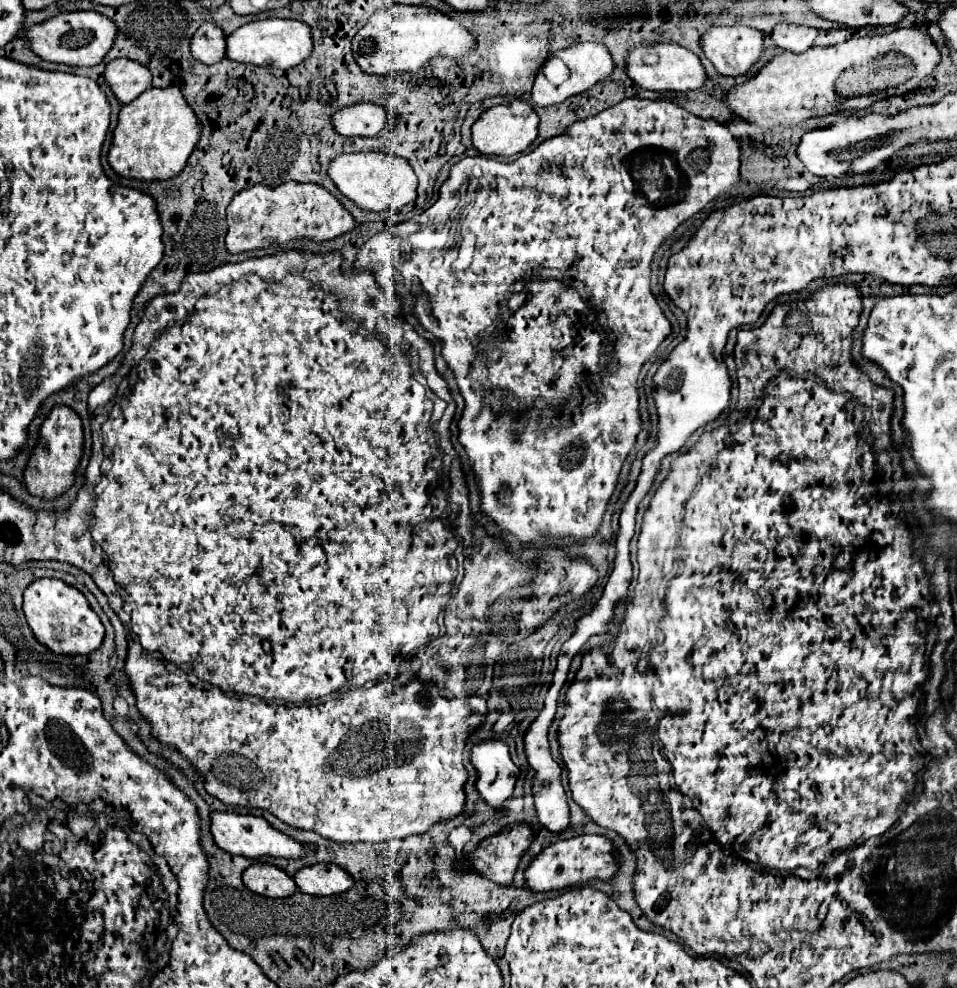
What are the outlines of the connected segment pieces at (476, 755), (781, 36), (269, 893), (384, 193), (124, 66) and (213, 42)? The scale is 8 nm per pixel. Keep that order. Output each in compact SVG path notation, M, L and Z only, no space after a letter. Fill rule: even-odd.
M484 741L472 749L472 765L478 771L476 789L492 809L502 809L514 793L520 769L512 763L504 741Z
M780 23L772 29L772 39L780 49L802 53L814 45L814 39L818 35L818 29L804 27L804 25L788 25Z
M254 863L242 873L244 885L262 895L272 899L284 899L290 897L296 891L296 883L290 875L286 875L282 869L268 865L268 863Z
M382 151L374 153L344 153L330 163L328 169L330 179L336 183L338 191L354 201L360 209L366 211L386 211L386 209L402 209L406 205L414 205L418 179L410 163L402 157L392 157Z
M130 59L110 61L106 65L104 77L122 105L134 101L138 95L152 87L152 73L144 65Z
M202 23L192 37L190 51L198 61L202 61L206 65L222 61L226 57L224 31L220 27L216 27L214 23Z

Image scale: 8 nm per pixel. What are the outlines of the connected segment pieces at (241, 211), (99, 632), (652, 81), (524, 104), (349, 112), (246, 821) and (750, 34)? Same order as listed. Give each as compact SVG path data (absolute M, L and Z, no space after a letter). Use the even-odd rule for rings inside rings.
M282 183L280 187L254 185L234 195L226 209L228 213L228 235L226 247L230 253L244 253L268 247L280 247L296 239L312 239L316 245L332 241L356 227L354 217L344 205L330 195L324 187L312 183Z
M38 579L24 591L24 615L36 639L56 655L86 655L96 651L104 639L104 625L88 599L60 579Z
M658 43L652 47L636 47L630 51L628 59L628 75L636 81L642 89L658 91L658 93L688 93L698 91L706 83L706 71L698 55L690 49L680 47L676 43Z
M512 101L506 105L490 107L472 125L472 143L484 155L514 157L518 153L524 153L536 137L538 137L538 115L528 101Z
M358 103L340 109L332 121L334 129L344 137L376 137L388 127L392 115L382 105Z
M230 811L212 813L212 835L218 847L222 847L230 855L242 855L248 859L258 857L282 857L282 859L300 859L306 855L304 845L294 841L292 837L284 835L282 831L270 827L268 821L254 815L240 815Z
M712 27L702 35L702 49L720 75L746 75L764 51L764 33L752 27Z

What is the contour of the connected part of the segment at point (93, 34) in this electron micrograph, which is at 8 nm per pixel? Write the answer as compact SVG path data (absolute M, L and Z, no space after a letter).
M98 11L58 13L56 17L38 23L28 31L30 47L38 57L54 63L74 65L74 67L94 67L102 63L102 59L112 49L116 37L118 37L116 23Z

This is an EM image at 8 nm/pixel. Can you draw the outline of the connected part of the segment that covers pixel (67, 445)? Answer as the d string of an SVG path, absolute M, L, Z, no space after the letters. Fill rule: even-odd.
M56 407L40 427L40 441L34 449L30 465L24 471L24 485L30 495L40 499L62 497L76 479L76 469L84 455L84 431L80 417L68 407ZM46 435L46 439L44 439Z

